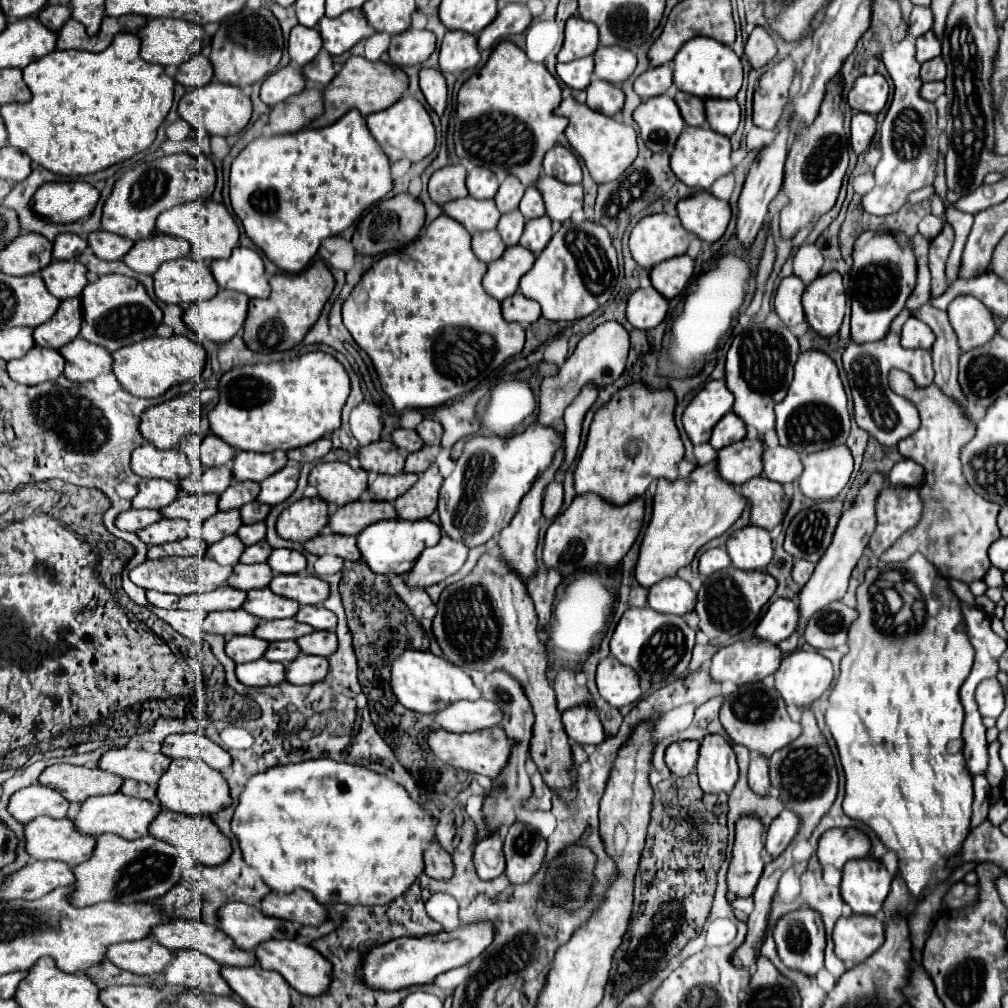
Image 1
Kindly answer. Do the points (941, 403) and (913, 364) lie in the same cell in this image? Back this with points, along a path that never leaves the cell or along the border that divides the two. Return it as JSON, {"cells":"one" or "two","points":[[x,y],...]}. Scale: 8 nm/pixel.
{"cells":"two","points":[[888,376],[888,374],[893,369],[900,369],[910,374],[910,376],[912,376],[914,382],[918,386],[924,387],[929,386],[933,383]]}

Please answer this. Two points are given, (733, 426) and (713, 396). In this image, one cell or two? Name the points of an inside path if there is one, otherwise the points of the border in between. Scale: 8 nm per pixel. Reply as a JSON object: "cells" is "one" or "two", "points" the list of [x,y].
{"cells":"two","points":[[709,442],[711,440],[711,435],[714,426],[728,412],[733,411]]}

